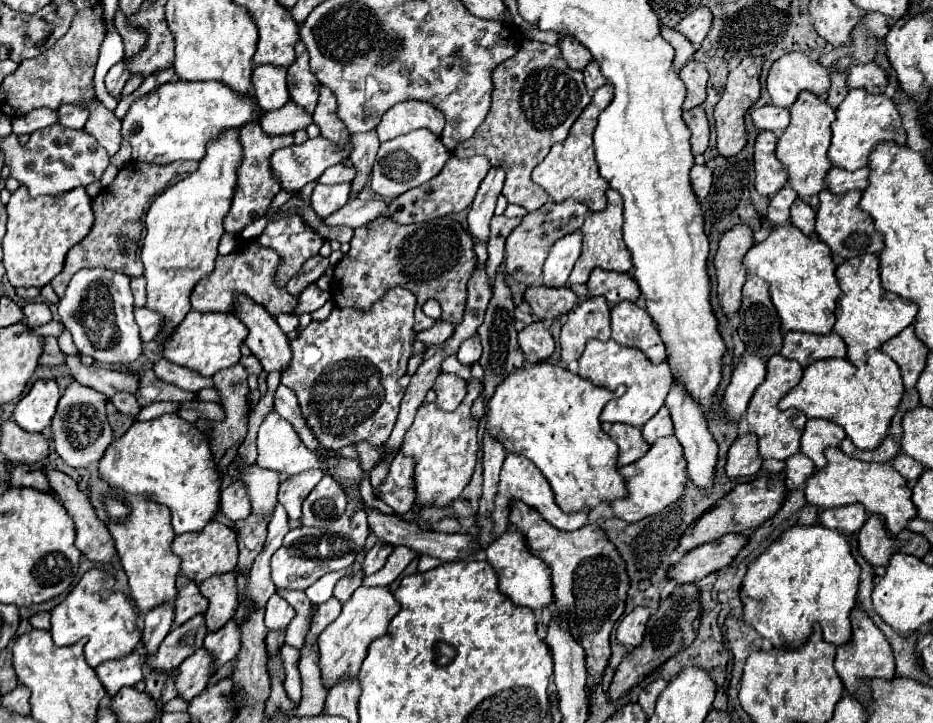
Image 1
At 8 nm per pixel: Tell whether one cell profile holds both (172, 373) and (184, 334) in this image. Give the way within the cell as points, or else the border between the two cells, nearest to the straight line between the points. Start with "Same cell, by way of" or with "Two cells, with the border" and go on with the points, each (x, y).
Two cells, with the border (161, 357), (170, 360), (174, 364), (195, 370), (205, 377), (213, 377)

